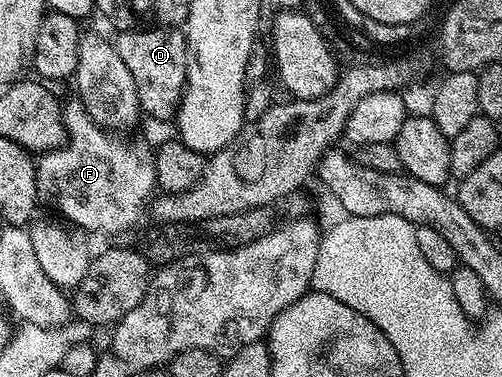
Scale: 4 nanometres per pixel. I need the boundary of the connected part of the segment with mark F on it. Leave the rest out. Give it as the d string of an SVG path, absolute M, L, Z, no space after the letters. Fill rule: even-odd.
M79 99L65 100L62 108L66 140L36 161L37 198L57 209L65 222L78 228L101 235L134 228L158 189L153 146L144 141L131 141L128 135L96 124Z

